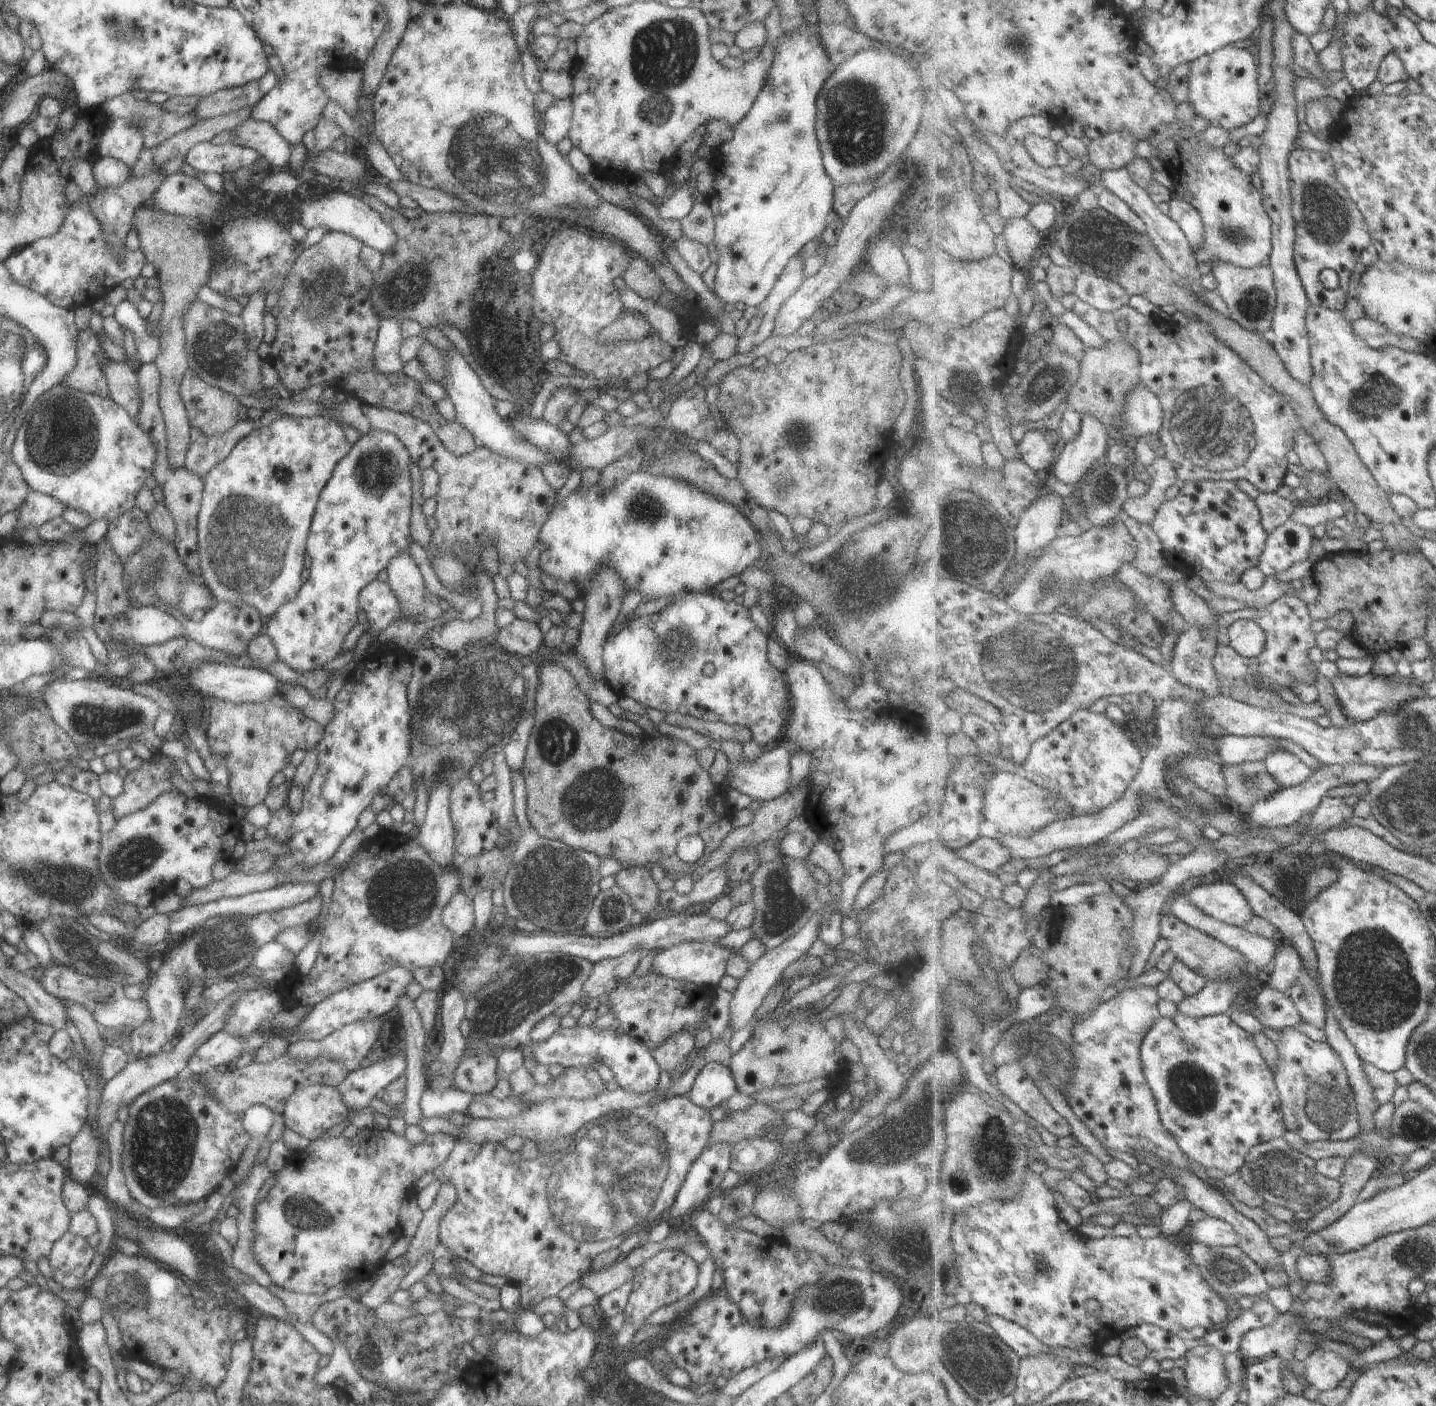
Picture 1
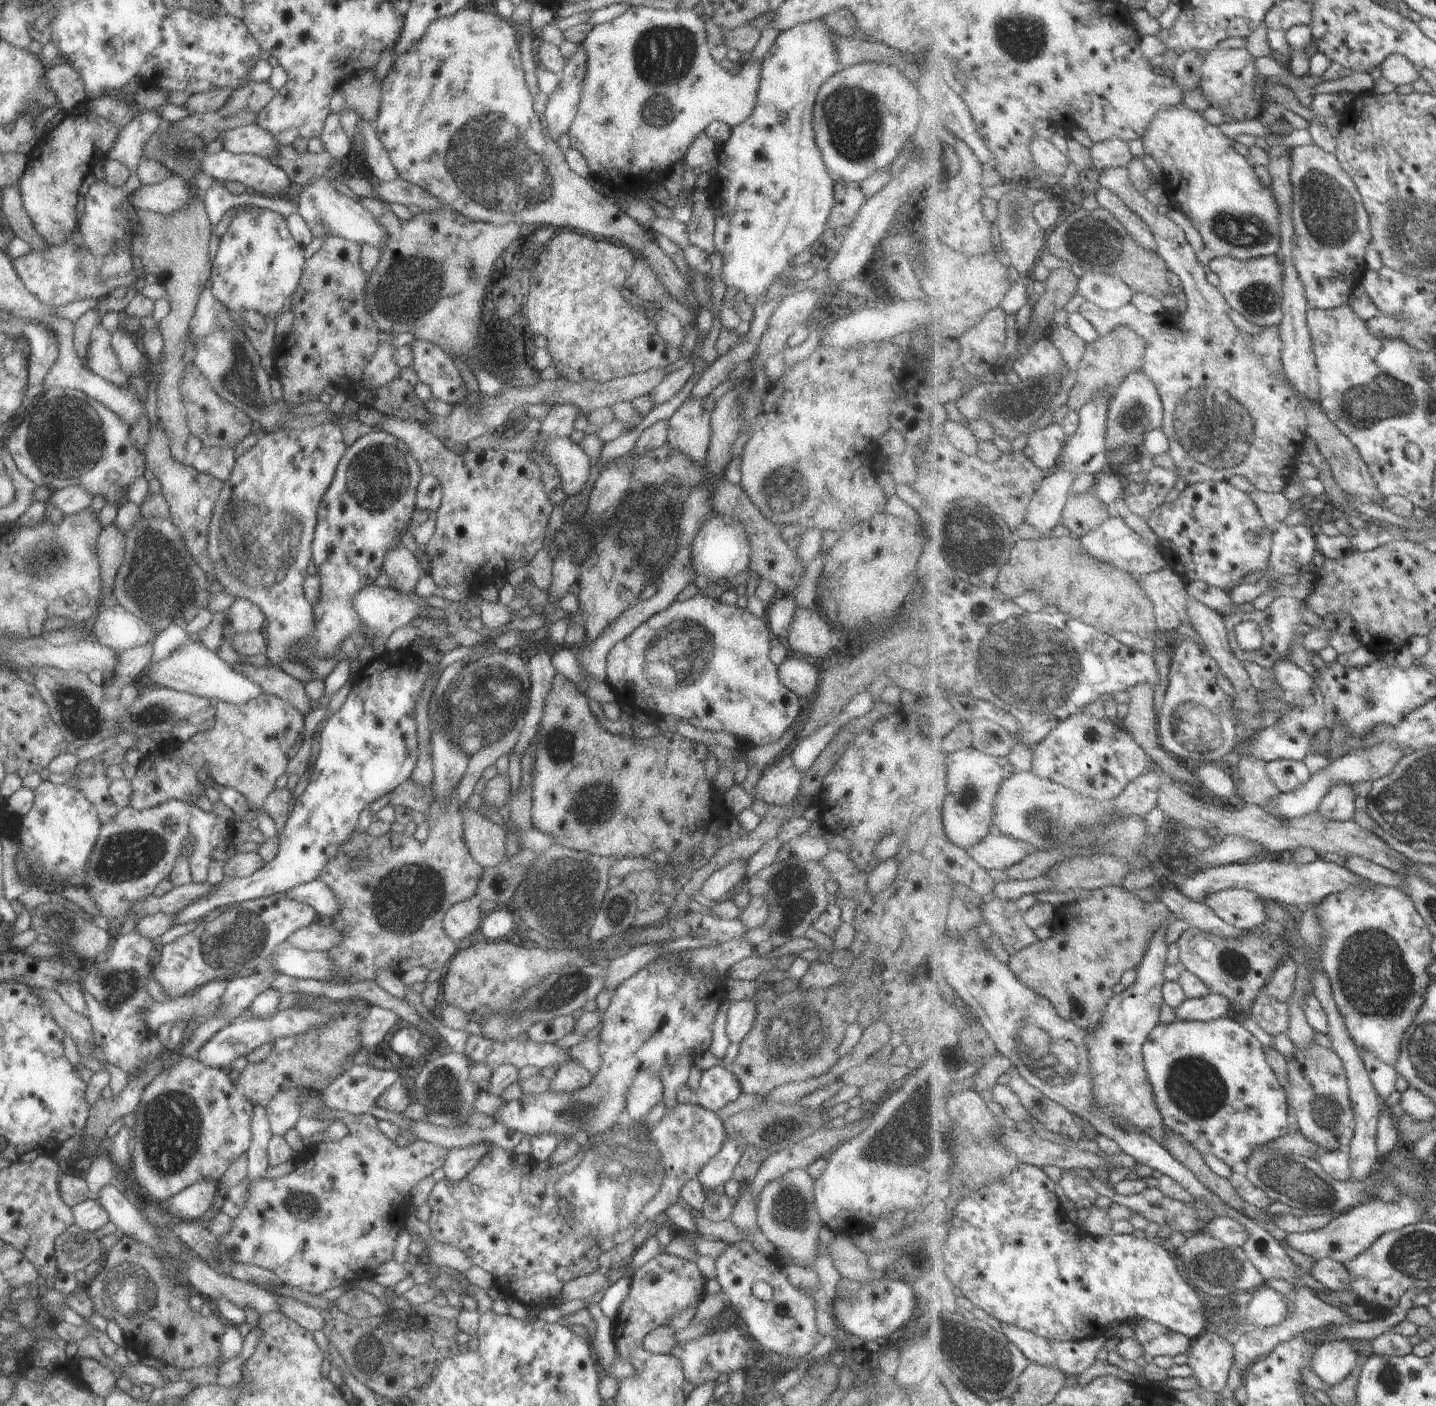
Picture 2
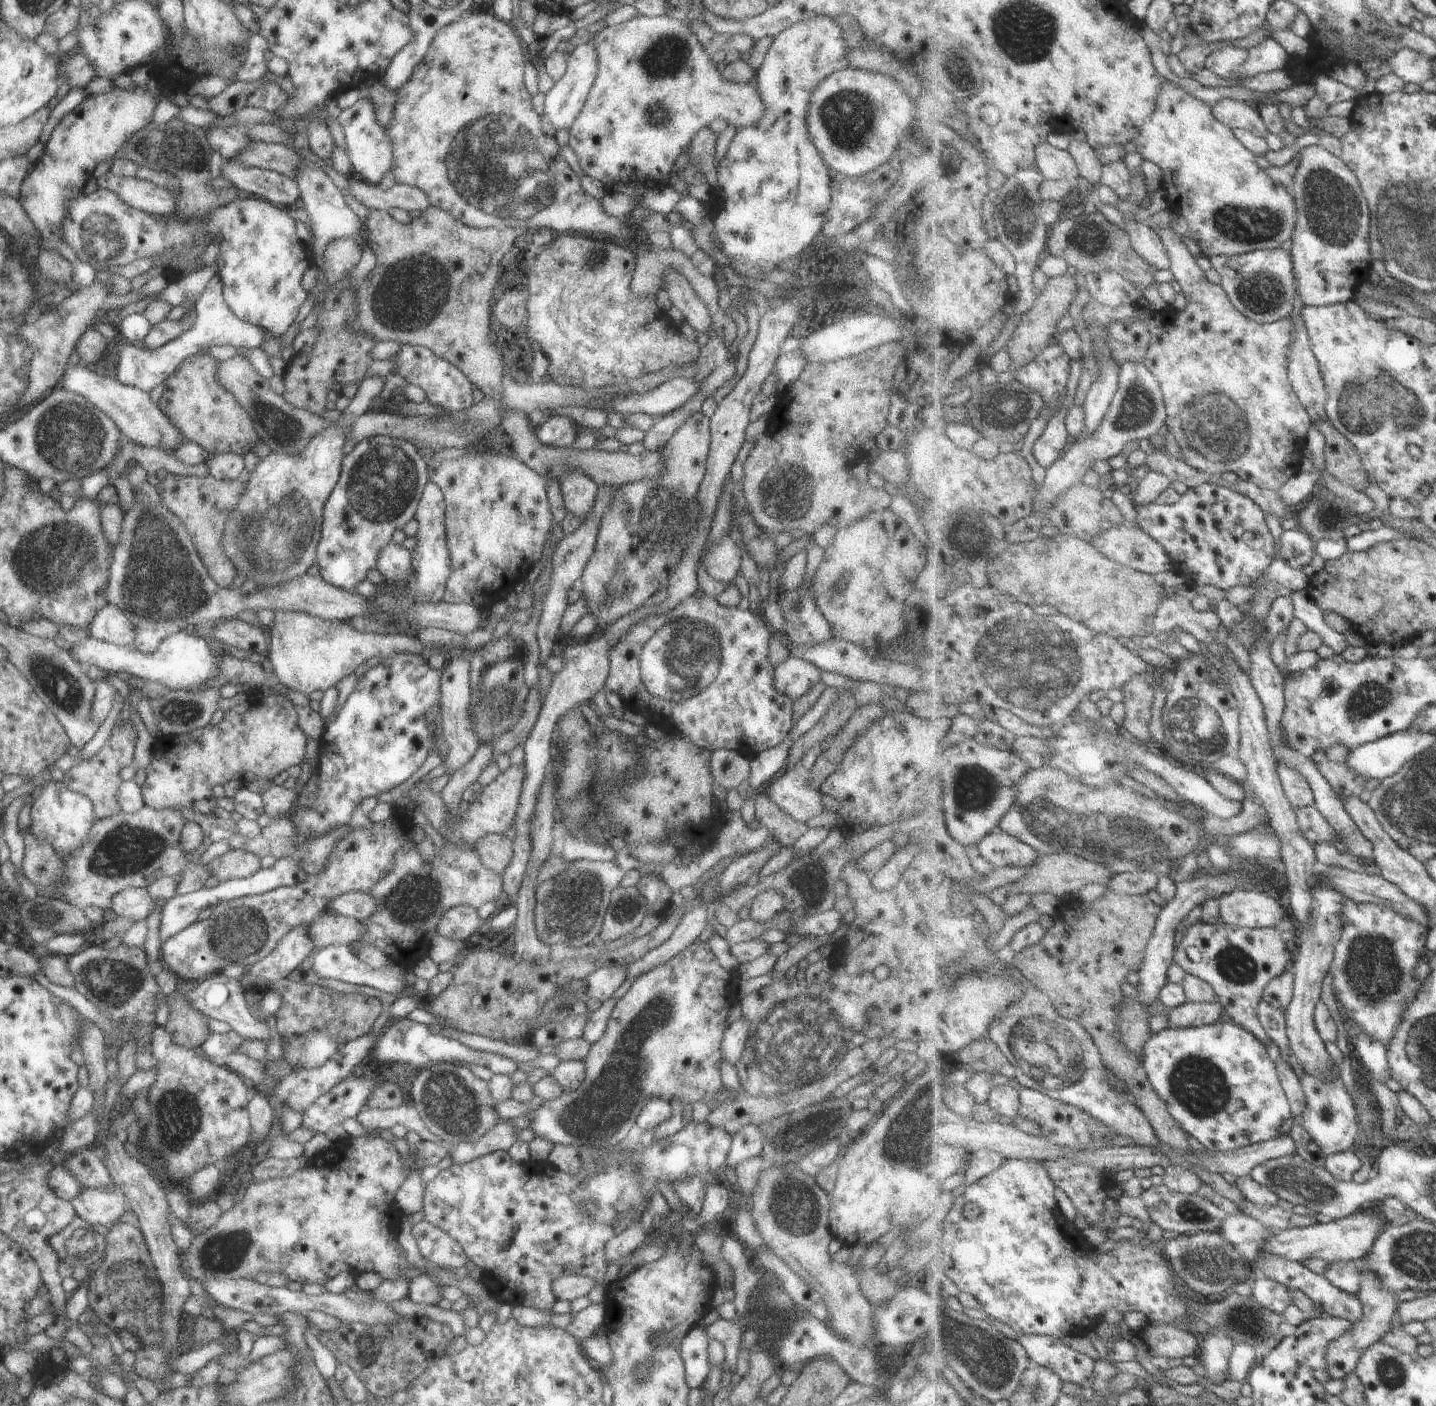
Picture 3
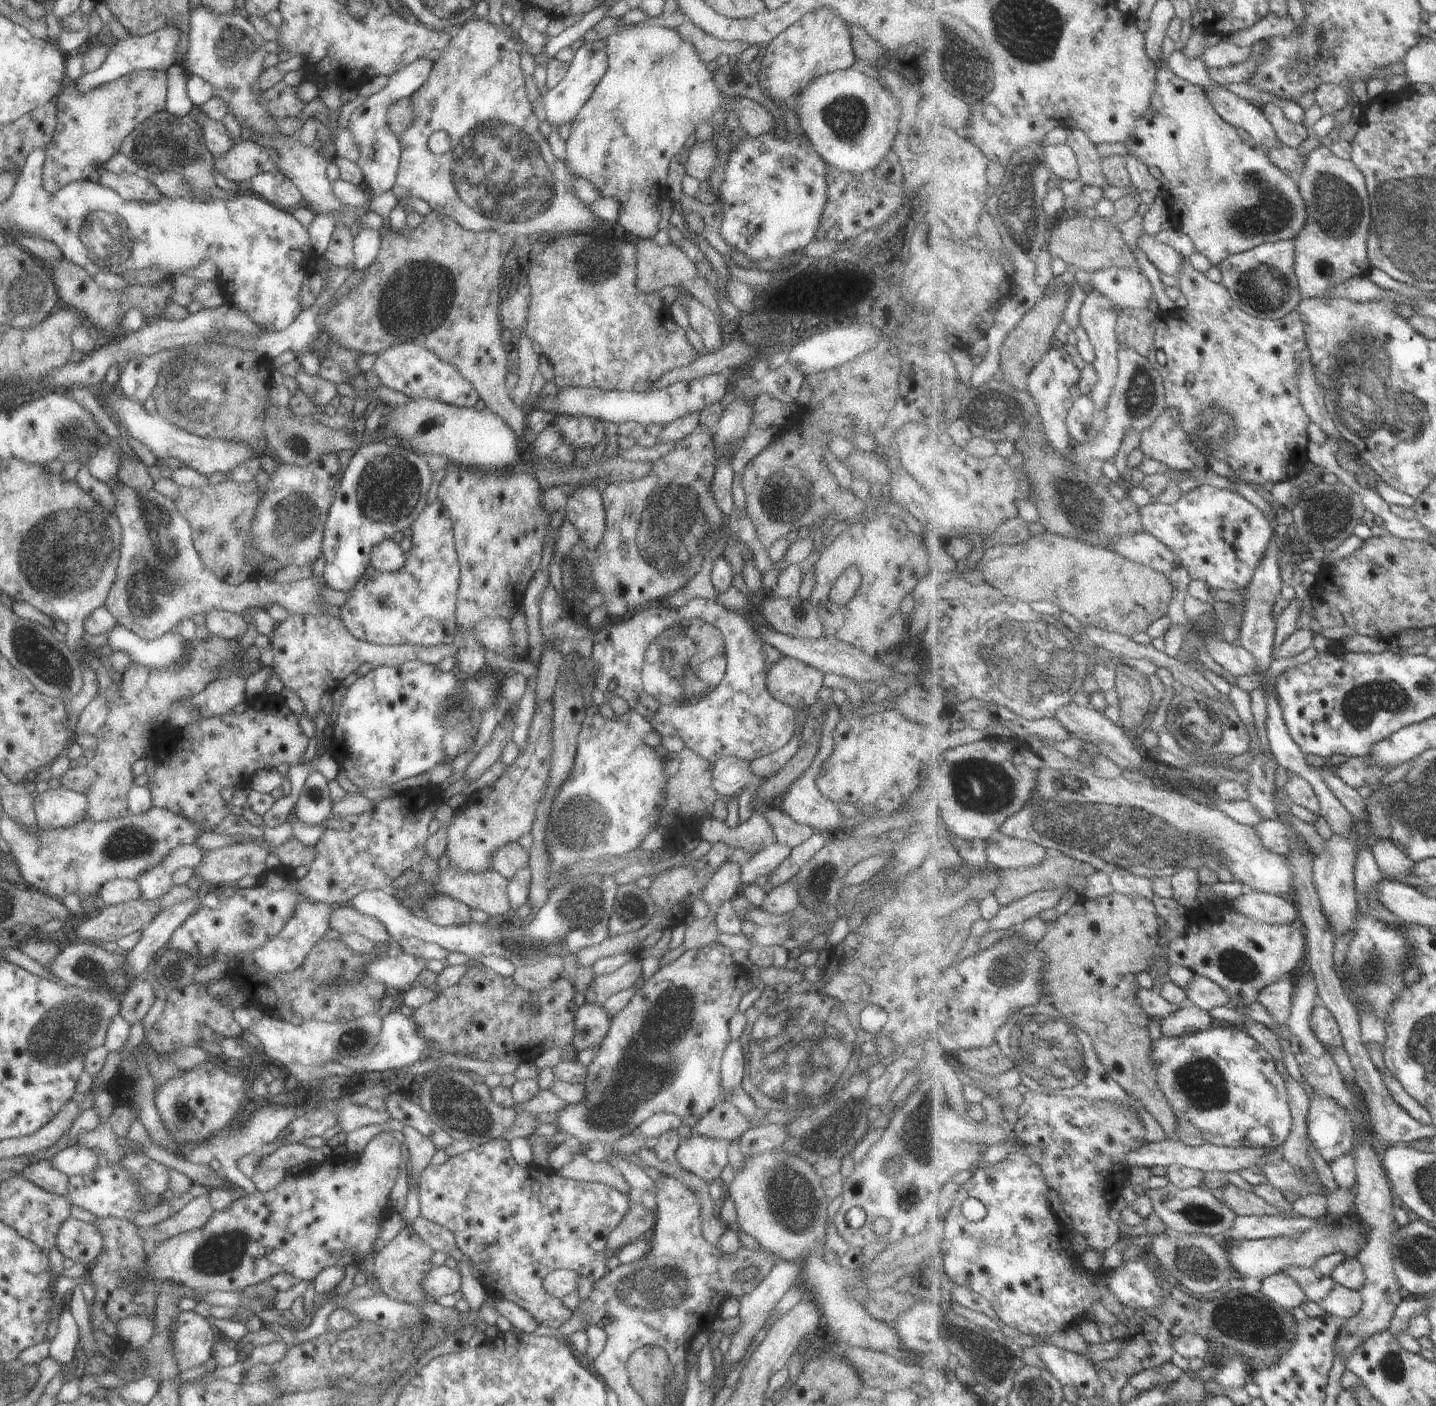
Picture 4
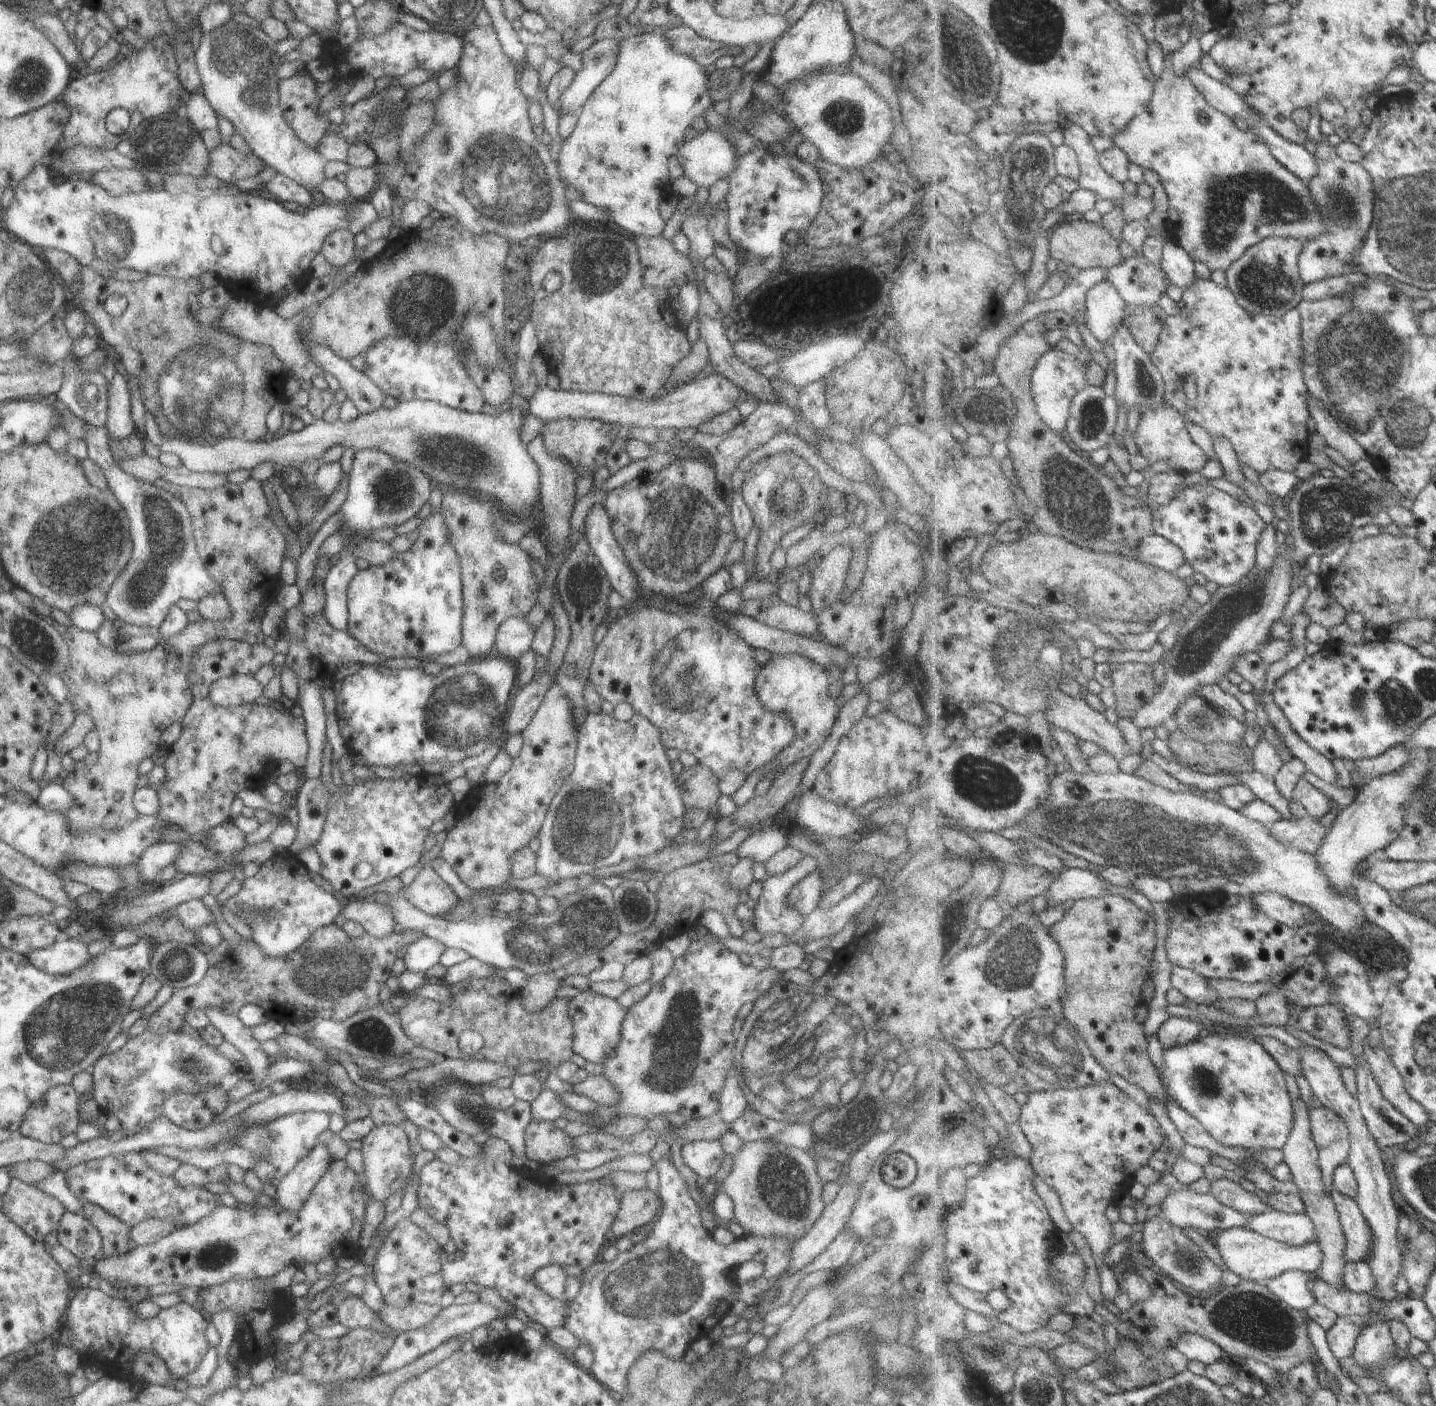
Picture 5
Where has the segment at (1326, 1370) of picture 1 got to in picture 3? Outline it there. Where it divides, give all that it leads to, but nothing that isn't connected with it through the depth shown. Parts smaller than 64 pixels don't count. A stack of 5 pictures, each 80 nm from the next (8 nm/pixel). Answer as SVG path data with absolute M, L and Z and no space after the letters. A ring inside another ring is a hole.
M1365 1257L1357 1259L1356 1263L1362 1272L1358 1297L1361 1299L1364 1315L1361 1320L1352 1324L1353 1328L1350 1331L1343 1334L1340 1339L1329 1343L1327 1347L1326 1363L1333 1379L1345 1379L1346 1376L1356 1372L1357 1363L1360 1362L1361 1356L1364 1355L1364 1350L1383 1339L1394 1328L1394 1316L1398 1312L1398 1305L1400 1304L1395 1294L1382 1285L1379 1275L1366 1267Z

